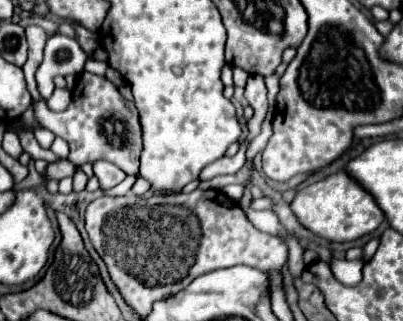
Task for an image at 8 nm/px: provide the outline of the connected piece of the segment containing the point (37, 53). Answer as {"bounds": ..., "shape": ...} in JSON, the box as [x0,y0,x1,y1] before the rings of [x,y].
{"bounds":[22,26,48,101],"shape":[[[28,26],[26,28],[26,36],[28,36],[28,60],[22,66],[22,70],[24,70],[24,76],[26,76],[28,90],[30,90],[32,98],[34,98],[34,101],[40,101],[34,74],[36,74],[40,62],[42,62],[42,52],[44,52],[44,44],[48,40],[48,34],[40,26]]]}

